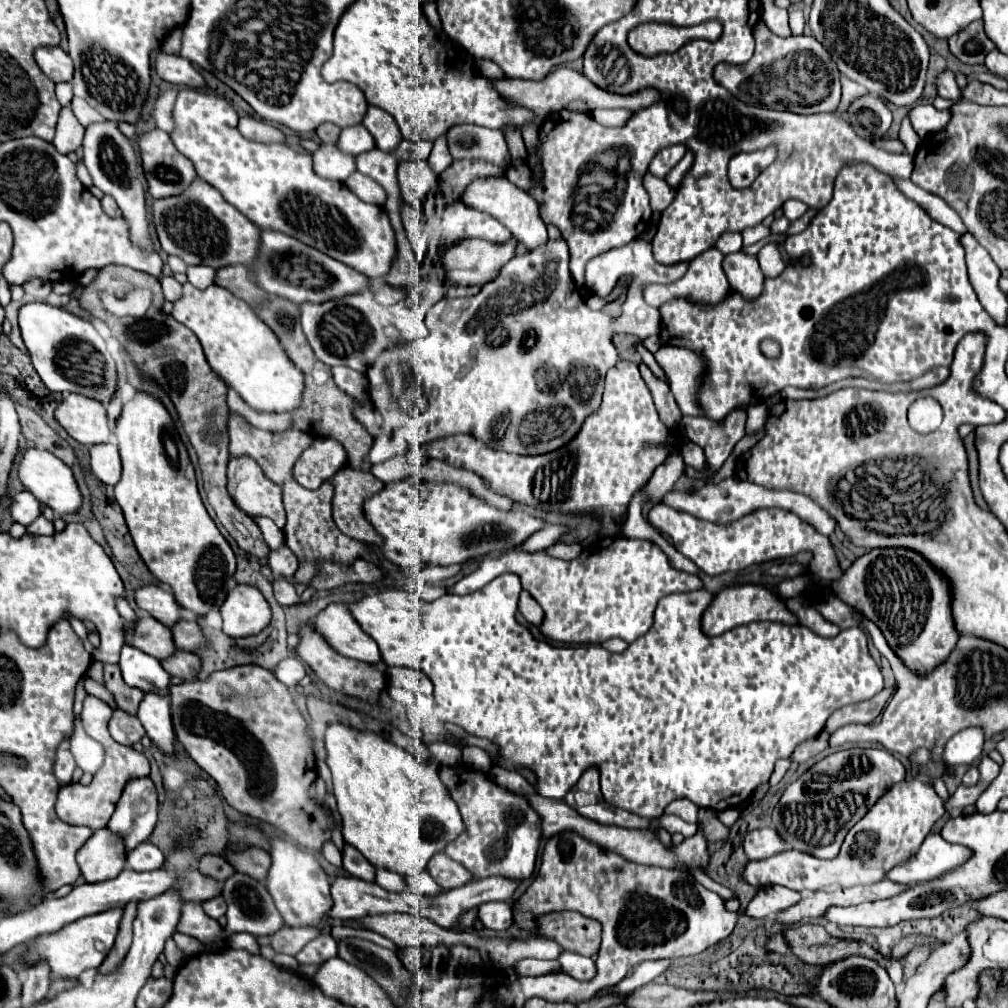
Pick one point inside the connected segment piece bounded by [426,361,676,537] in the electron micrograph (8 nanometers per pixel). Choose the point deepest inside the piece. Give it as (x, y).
(597, 474)

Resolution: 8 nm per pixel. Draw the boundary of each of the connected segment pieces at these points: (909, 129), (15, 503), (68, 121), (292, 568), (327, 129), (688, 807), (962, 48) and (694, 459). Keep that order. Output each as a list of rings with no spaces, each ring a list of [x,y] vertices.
[[[904,117],[904,121],[902,121],[900,141],[906,145],[906,153],[908,153],[908,155],[914,155],[914,151],[916,151],[918,145],[920,145],[920,137],[918,137],[918,133],[914,133],[914,127],[910,125],[910,119],[908,119],[908,117]]]
[[[20,491],[12,497],[12,517],[22,525],[30,525],[40,515],[40,505],[30,491]]]
[[[62,107],[62,113],[58,117],[56,137],[54,137],[52,143],[56,145],[56,149],[60,153],[70,153],[70,151],[76,151],[82,145],[82,139],[84,139],[84,127],[74,117],[70,107]]]
[[[284,545],[282,549],[272,551],[268,555],[268,565],[270,565],[272,573],[276,573],[278,577],[292,579],[294,573],[296,573],[296,569],[298,569],[298,557]]]
[[[324,123],[324,125],[320,125],[318,129],[316,129],[316,135],[320,137],[320,141],[322,143],[336,143],[338,141],[338,137],[340,137],[340,127],[336,127],[336,125],[332,125],[332,123]]]
[[[682,799],[682,801],[672,801],[672,803],[664,809],[664,813],[666,813],[666,815],[678,815],[678,817],[682,817],[682,819],[688,821],[688,823],[696,823],[698,807],[696,807],[692,801]]]
[[[972,21],[966,29],[954,33],[952,37],[948,37],[950,43],[950,51],[968,65],[976,65],[976,63],[984,63],[986,53],[990,53],[990,49],[994,49],[996,45],[986,37],[982,21]]]
[[[686,443],[682,447],[682,455],[684,455],[686,465],[694,467],[698,473],[702,473],[706,469],[706,455],[704,455],[704,451],[696,443]]]

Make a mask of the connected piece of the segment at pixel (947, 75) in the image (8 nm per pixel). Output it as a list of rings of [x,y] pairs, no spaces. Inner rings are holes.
[[[946,69],[946,71],[936,75],[936,91],[944,99],[958,99],[960,97],[958,85],[954,81],[954,73],[950,69]]]

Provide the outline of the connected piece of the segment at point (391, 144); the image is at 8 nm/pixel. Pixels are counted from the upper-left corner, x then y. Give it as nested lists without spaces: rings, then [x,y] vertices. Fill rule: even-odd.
[[[370,105],[362,125],[372,133],[376,142],[375,148],[381,151],[392,153],[398,147],[398,143],[402,141],[402,135],[400,135],[400,129],[398,129],[394,117],[380,107]]]

